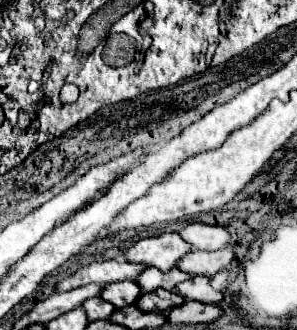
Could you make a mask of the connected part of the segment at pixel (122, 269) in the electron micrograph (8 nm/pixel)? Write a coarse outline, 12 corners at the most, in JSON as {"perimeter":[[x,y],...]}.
{"perimeter":[[92,262],[58,284],[58,292],[106,286],[138,276],[146,264]]}

